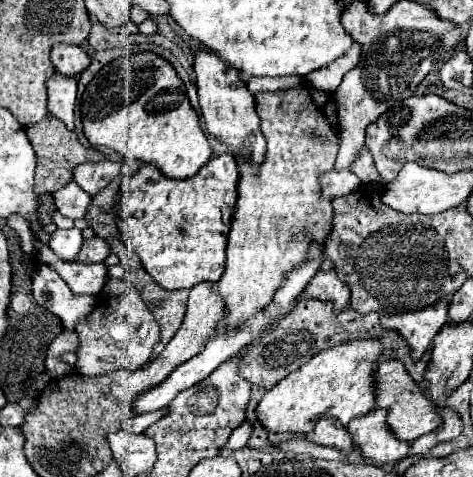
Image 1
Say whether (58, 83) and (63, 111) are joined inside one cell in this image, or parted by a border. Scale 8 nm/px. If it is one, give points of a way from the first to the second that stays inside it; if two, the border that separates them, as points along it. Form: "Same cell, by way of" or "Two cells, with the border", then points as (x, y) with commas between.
Same cell, by way of (64, 110)

